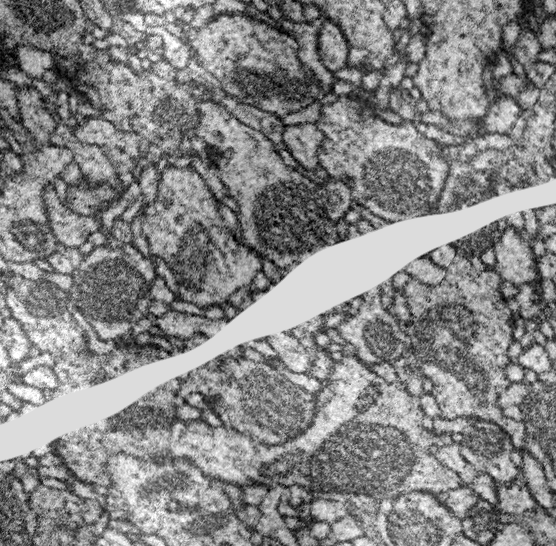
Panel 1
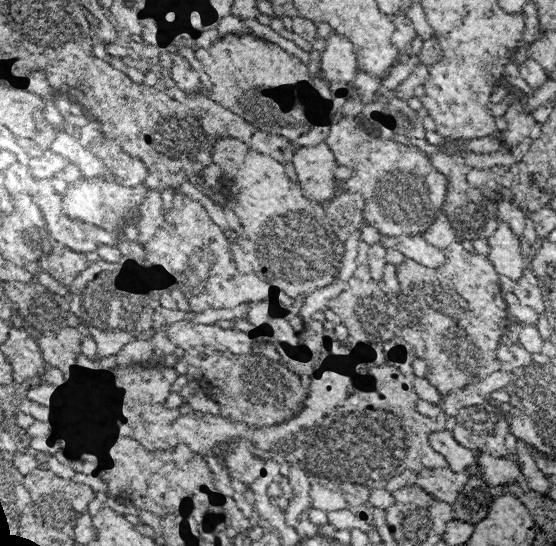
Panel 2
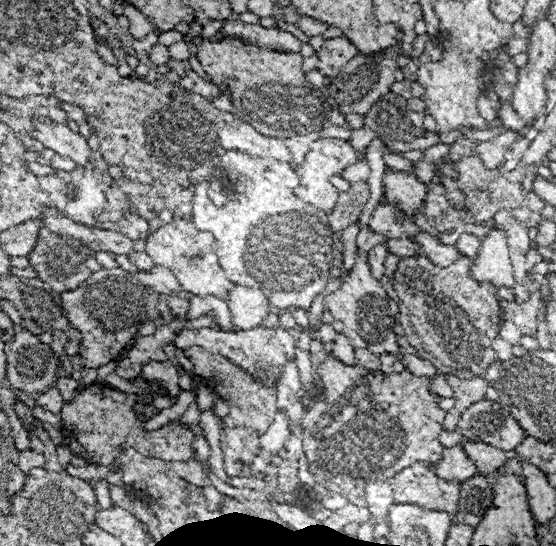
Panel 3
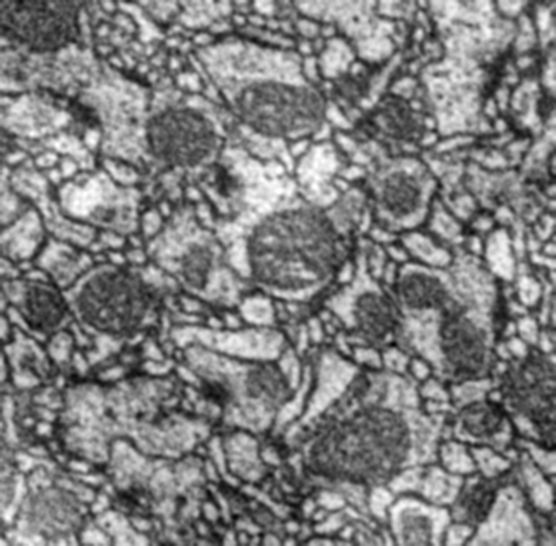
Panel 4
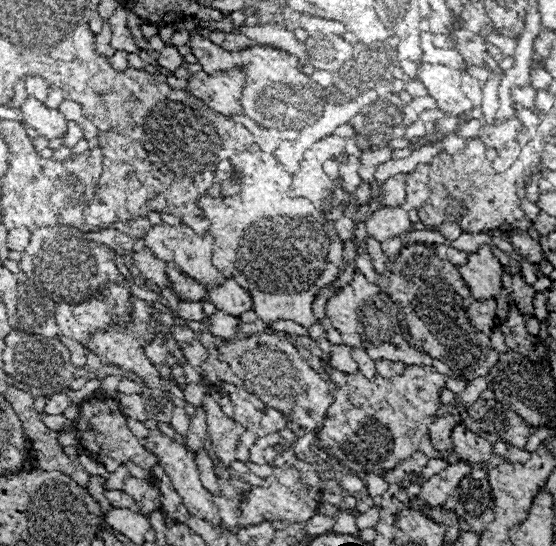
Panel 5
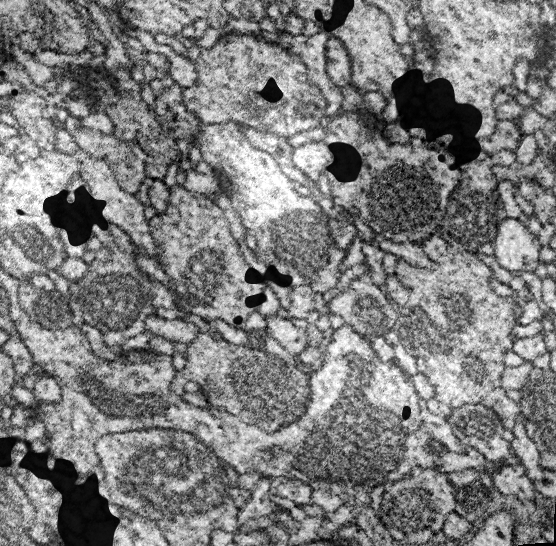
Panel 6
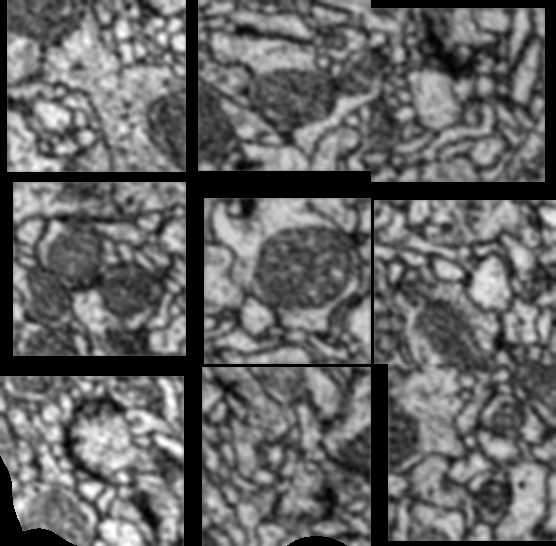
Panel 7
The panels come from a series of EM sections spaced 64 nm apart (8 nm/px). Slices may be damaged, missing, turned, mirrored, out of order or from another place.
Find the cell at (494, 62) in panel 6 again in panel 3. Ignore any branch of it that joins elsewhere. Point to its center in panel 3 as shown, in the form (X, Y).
(470, 35)

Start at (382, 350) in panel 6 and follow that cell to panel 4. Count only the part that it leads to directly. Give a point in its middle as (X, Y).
(369, 357)

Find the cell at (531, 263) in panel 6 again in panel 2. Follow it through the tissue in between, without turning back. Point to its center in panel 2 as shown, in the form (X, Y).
(505, 254)

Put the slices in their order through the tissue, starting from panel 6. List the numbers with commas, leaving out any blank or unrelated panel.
6, 1, 2, 4, 3, 7, 5

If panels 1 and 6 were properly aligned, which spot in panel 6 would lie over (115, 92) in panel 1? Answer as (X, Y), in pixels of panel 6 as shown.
(121, 108)

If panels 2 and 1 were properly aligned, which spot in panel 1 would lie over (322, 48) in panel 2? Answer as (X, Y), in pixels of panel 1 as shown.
(316, 32)

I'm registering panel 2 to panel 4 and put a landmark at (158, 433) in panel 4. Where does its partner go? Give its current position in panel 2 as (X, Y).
(158, 433)

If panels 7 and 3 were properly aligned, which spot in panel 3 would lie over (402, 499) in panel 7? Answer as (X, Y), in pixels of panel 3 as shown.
(385, 504)

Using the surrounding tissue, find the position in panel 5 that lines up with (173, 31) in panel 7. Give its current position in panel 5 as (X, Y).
(167, 42)

